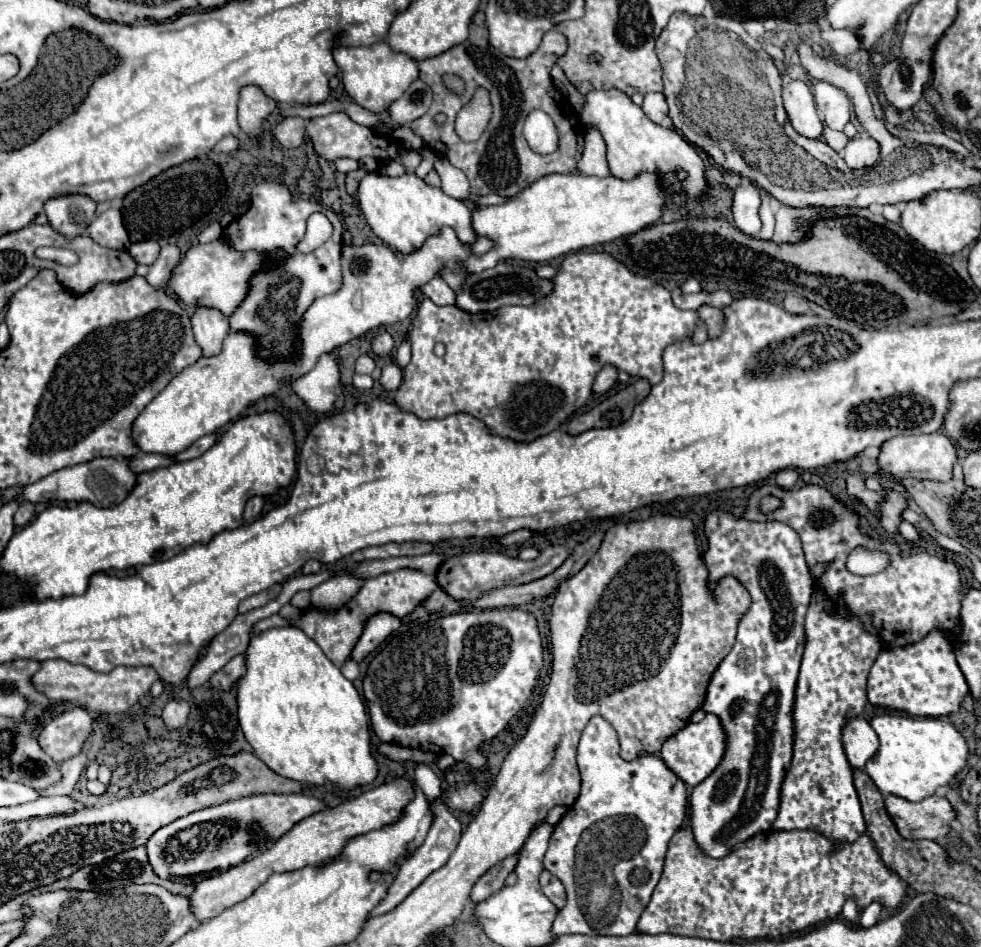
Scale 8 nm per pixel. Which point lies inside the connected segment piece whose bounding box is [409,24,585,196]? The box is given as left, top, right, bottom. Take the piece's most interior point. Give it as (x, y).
(501, 161)

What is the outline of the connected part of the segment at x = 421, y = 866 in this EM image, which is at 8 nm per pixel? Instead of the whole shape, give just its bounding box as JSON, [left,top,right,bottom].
[371,808,461,916]

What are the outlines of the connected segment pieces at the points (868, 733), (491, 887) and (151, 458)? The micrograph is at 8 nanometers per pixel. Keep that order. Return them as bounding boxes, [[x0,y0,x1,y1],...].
[[841,716,879,768],[471,854,519,902],[131,454,177,474]]

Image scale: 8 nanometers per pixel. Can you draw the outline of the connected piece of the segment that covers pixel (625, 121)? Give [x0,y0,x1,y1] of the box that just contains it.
[581,88,707,198]

